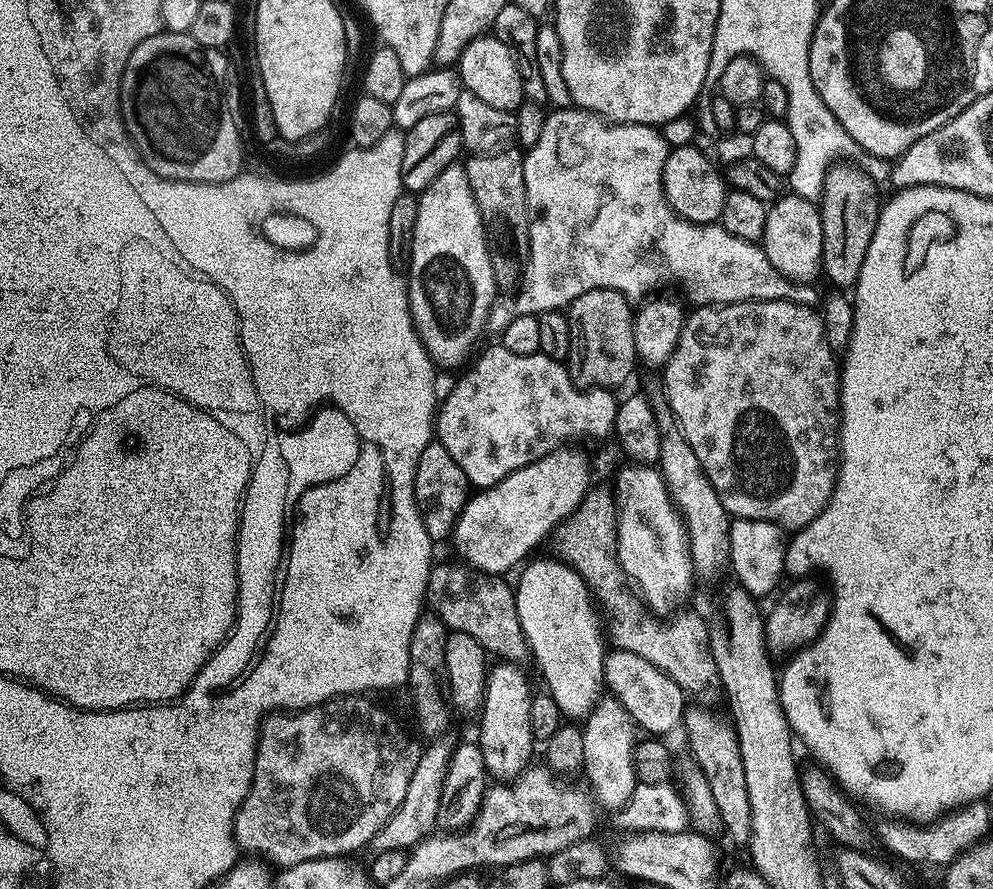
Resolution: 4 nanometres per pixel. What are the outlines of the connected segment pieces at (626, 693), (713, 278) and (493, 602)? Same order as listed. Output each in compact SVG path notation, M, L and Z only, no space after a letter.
M612 650L604 657L604 682L609 693L616 695L619 707L637 725L641 724L648 734L664 734L660 732L668 732L671 728L679 729L684 719L686 705L684 705L685 689L679 688L669 676L658 666L650 663L646 658L642 658L634 652L626 652L623 650Z
M575 106L547 113L538 142L527 149L524 158L530 213L530 280L532 276L536 283L537 309L567 309L574 298L595 288L621 292L629 302L643 301L667 284L681 284L700 306L747 300L792 300L815 305L815 287L795 284L774 270L759 243L734 238L719 222L695 224L676 214L664 196L664 167L669 151L663 131L651 124L614 124Z
M463 562L456 564L437 563L428 575L428 591L430 602L436 606L435 613L438 614L445 626L454 632L466 632L480 643L485 653L492 652L504 662L524 662L530 656L527 638L525 638L522 626L519 624L518 610L516 609L515 591L513 585L507 584L505 577L490 572L480 572Z

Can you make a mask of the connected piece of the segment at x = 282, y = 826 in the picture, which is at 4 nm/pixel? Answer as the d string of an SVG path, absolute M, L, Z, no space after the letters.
M360 694L333 696L325 704L316 704L312 708L301 708L291 714L272 714L265 719L260 738L256 746L256 769L250 790L236 811L236 843L241 849L250 848L266 852L279 866L291 866L306 862L309 857L337 856L339 854L356 854L365 844L371 845L373 838L390 822L392 815L402 806L402 798L406 798L406 789L410 787L410 777L418 767L421 745L416 745L408 737L408 732L387 712L376 704L371 704L368 698Z

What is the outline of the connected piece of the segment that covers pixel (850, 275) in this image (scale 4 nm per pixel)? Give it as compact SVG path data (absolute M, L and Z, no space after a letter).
M833 163L828 169L828 177L824 179L824 194L818 201L824 239L822 272L834 283L851 289L862 270L870 238L874 238L882 199L876 193L876 184L870 173L863 172L856 164L839 163Z

